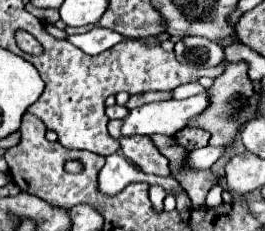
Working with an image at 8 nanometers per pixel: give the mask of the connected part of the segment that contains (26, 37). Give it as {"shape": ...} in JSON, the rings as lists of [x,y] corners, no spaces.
{"shape":[[[18,31],[16,33],[16,41],[18,41],[18,47],[24,49],[26,53],[32,53],[32,55],[40,55],[42,53],[42,45],[26,31]]]}

